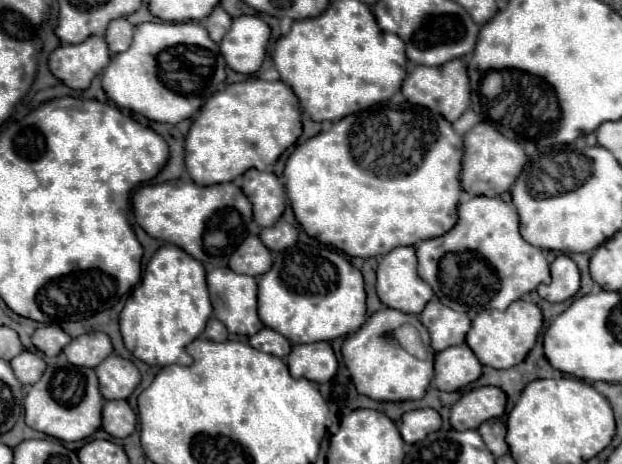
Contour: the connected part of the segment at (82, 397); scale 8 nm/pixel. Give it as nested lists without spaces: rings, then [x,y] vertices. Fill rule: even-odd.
[[[63,354],[55,358],[45,358],[45,362],[47,370],[25,396],[27,426],[63,442],[89,438],[99,430],[103,410],[103,396],[99,394],[99,382],[95,378],[95,370],[71,366]]]

